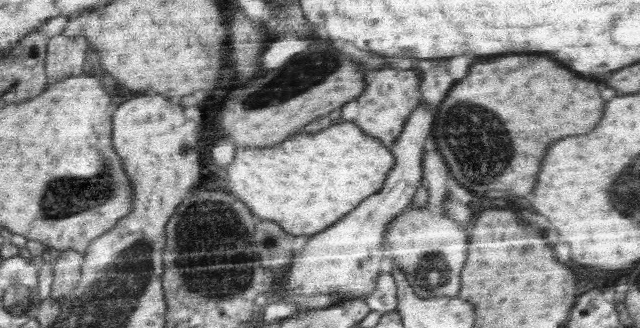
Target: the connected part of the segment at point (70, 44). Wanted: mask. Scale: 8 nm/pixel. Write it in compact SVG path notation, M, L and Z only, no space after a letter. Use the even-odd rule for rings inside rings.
M64 33L53 37L47 57L50 85L56 85L68 77L82 75L86 57L89 57L92 49L86 36L73 38Z

